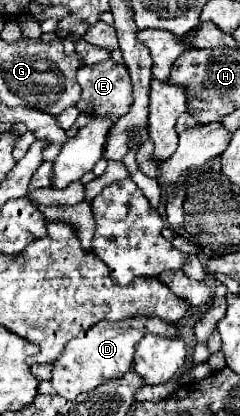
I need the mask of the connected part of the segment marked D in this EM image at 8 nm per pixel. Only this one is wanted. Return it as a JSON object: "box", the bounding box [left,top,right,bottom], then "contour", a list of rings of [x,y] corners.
{"box":[51,318,177,400],"contour":[[[129,318],[119,322],[99,322],[87,332],[81,332],[75,340],[69,340],[61,356],[53,364],[51,384],[55,392],[67,400],[75,400],[77,394],[93,390],[111,378],[119,378],[133,368],[133,356],[137,342],[147,334],[175,336],[177,328],[159,318]]]}

